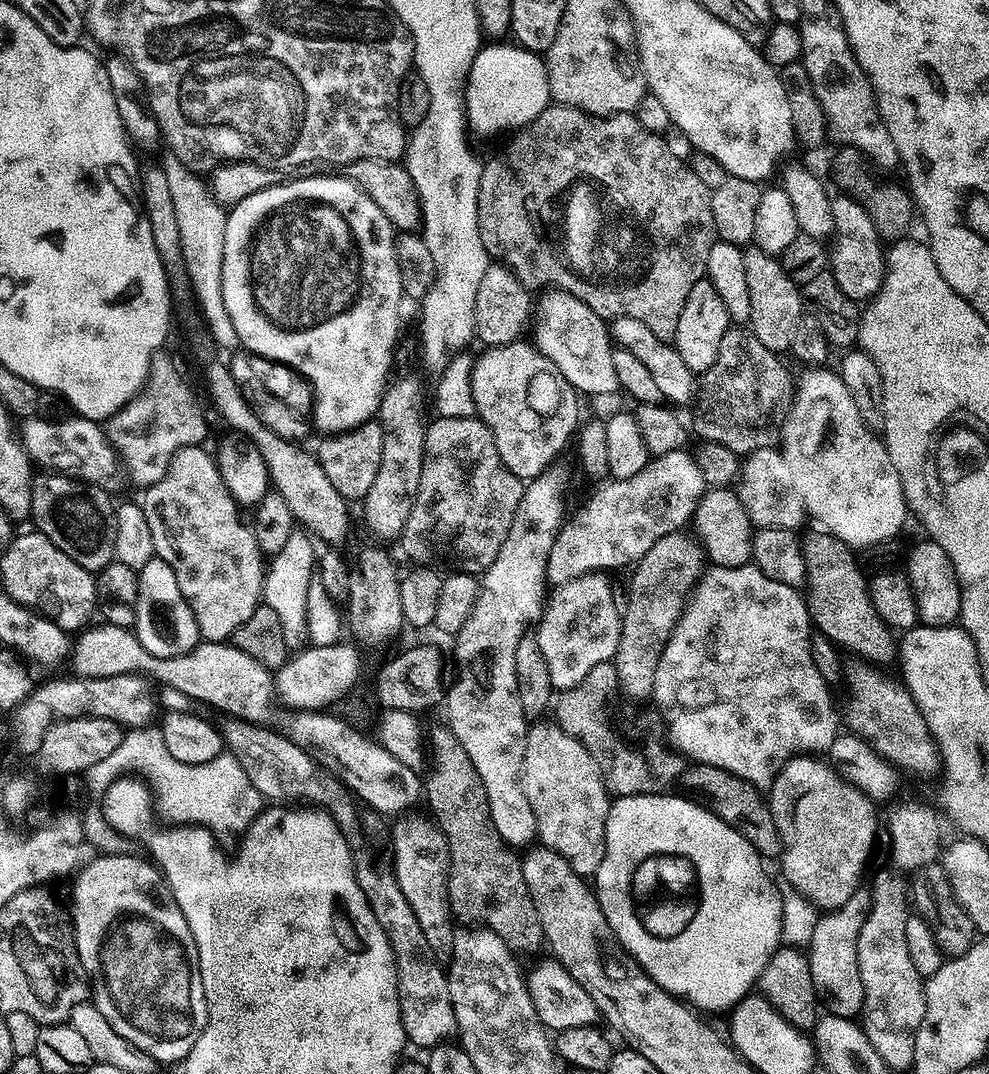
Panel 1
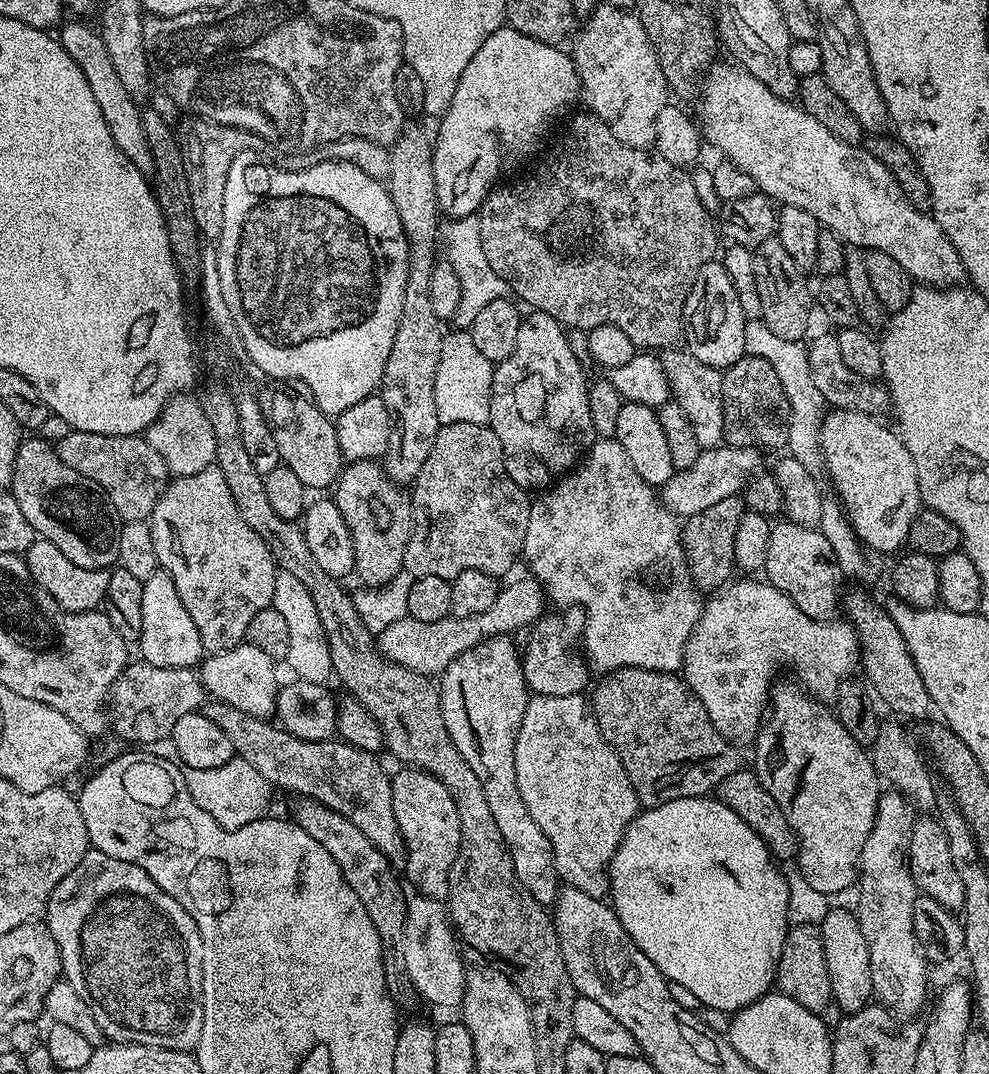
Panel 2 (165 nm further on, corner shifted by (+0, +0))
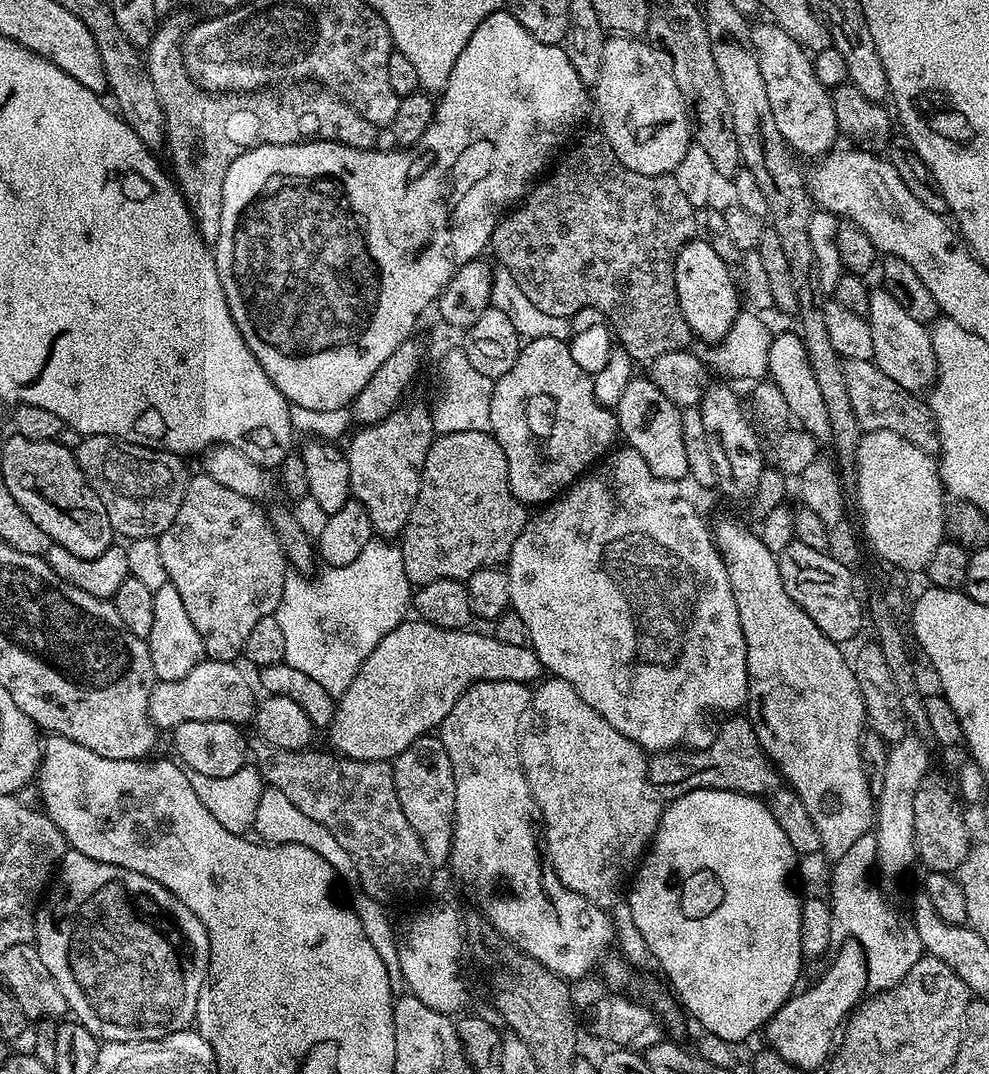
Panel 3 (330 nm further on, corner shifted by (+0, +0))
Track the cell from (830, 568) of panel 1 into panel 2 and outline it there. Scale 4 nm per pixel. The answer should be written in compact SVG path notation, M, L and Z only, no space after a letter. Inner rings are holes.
M867 591L852 592L843 597L842 608L846 615L847 623L851 624L856 630L856 637L860 639L860 651L862 656L862 672L866 677L867 683L870 685L873 693L878 697L879 703L885 709L889 708L892 712L897 712L905 721L908 720L928 720L931 716L937 715L936 703L934 698L930 698L930 690L926 690L926 682L922 678L922 674L918 674L918 666L914 666L914 658L910 654L910 650L906 646L906 642L902 638L902 634L898 630L898 626L888 617L887 611L883 607L880 608L867 596Z

